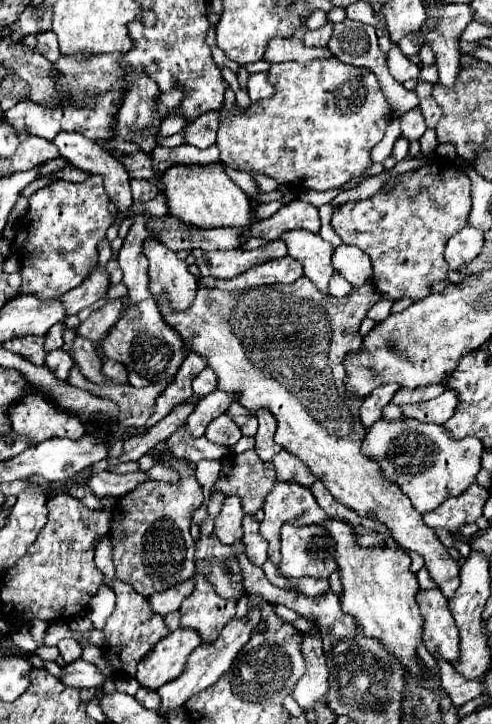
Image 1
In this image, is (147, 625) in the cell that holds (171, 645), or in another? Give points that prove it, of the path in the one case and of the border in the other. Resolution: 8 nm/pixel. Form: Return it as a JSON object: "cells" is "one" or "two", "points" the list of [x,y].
{"cells":"two","points":[[134,677],[139,661],[146,657],[154,649],[154,646],[167,637],[167,635],[170,635],[172,631]]}

